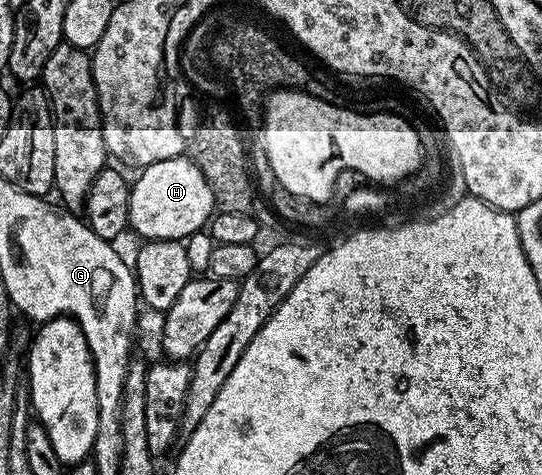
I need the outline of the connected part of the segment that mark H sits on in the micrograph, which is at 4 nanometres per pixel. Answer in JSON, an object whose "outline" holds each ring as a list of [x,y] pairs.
{"outline":[[[188,155],[167,158],[166,161],[144,165],[140,169],[137,181],[132,181],[129,189],[129,228],[141,235],[142,241],[147,240],[180,240],[182,242],[202,231],[210,223],[215,212],[213,191],[203,178],[203,170]]]}

